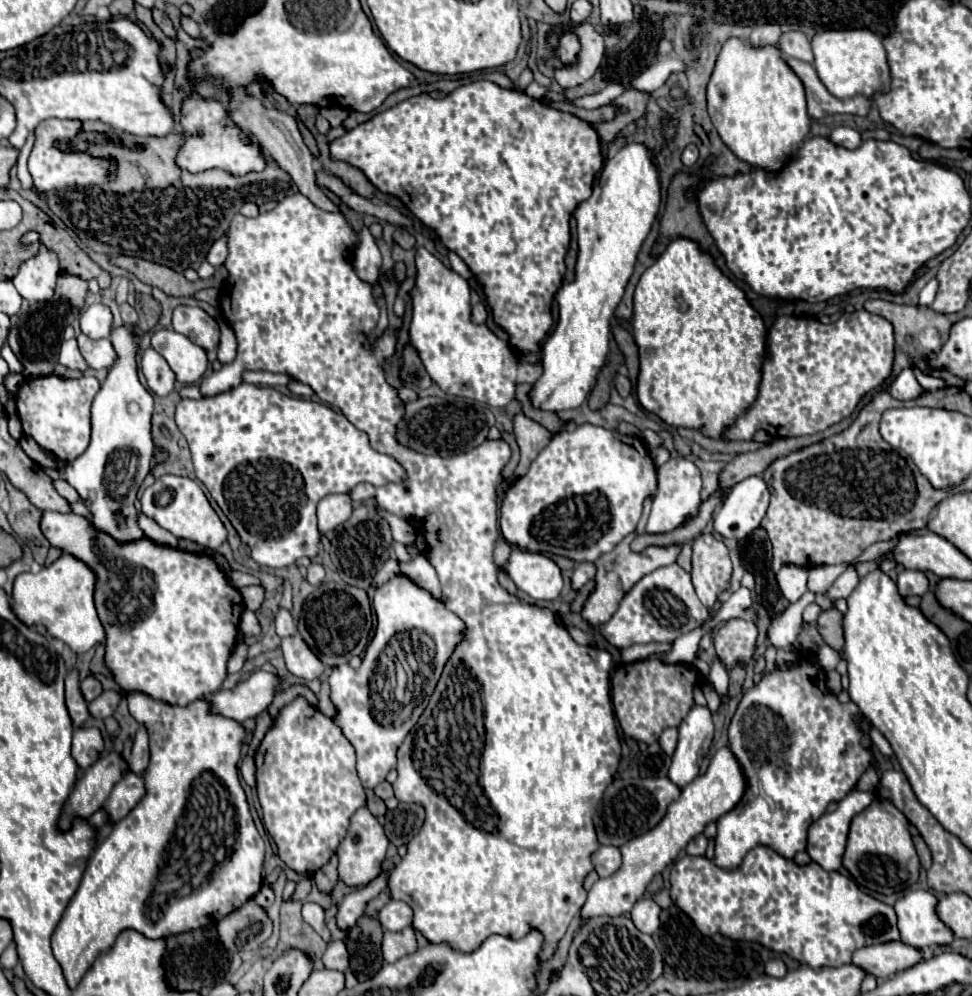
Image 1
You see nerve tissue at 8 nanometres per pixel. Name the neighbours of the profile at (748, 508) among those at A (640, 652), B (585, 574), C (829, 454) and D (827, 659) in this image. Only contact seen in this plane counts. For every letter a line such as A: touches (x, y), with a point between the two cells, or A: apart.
A: apart
B: apart
C: touches (769, 501)
D: apart

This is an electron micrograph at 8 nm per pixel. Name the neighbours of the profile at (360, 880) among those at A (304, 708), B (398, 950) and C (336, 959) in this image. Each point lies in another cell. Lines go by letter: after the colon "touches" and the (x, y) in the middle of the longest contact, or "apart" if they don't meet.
A: touches (348, 828)
B: apart
C: apart

